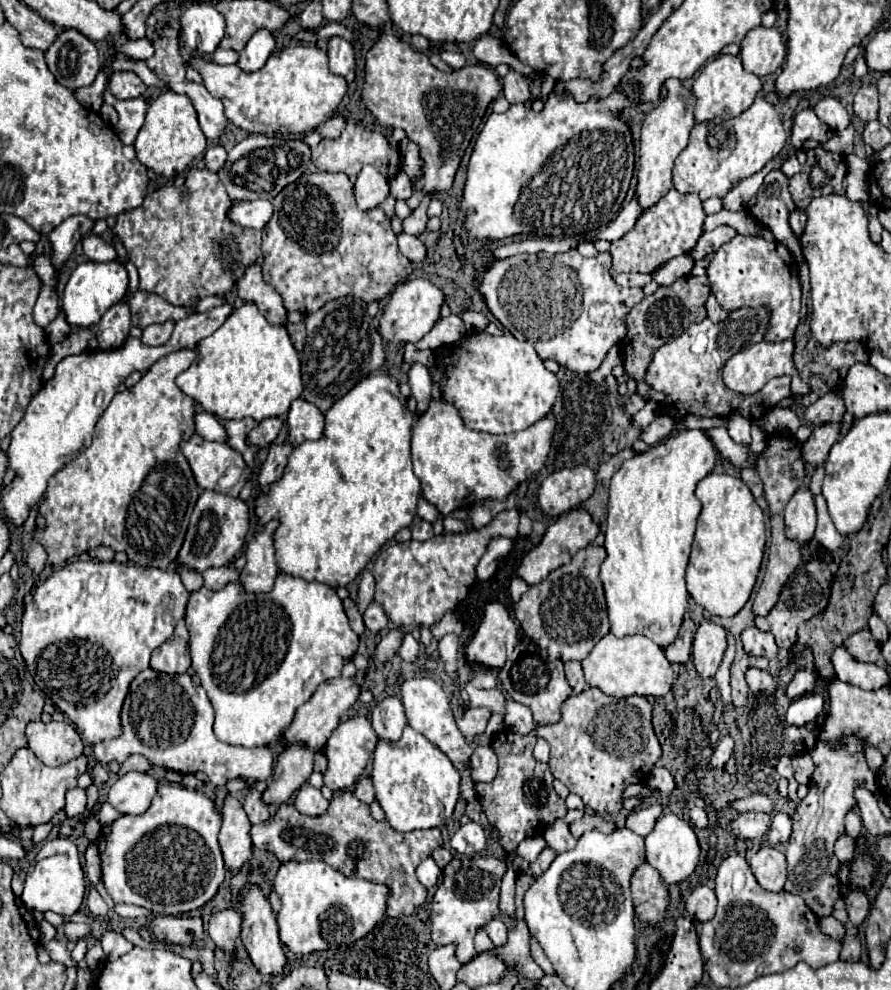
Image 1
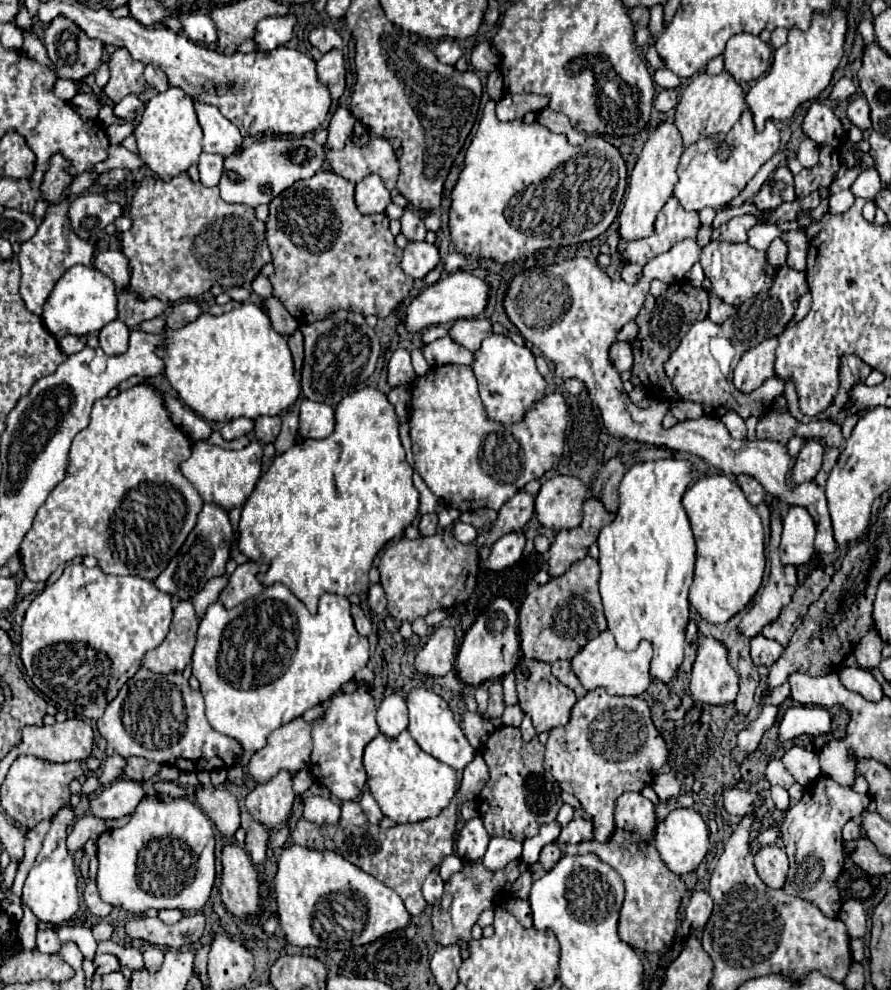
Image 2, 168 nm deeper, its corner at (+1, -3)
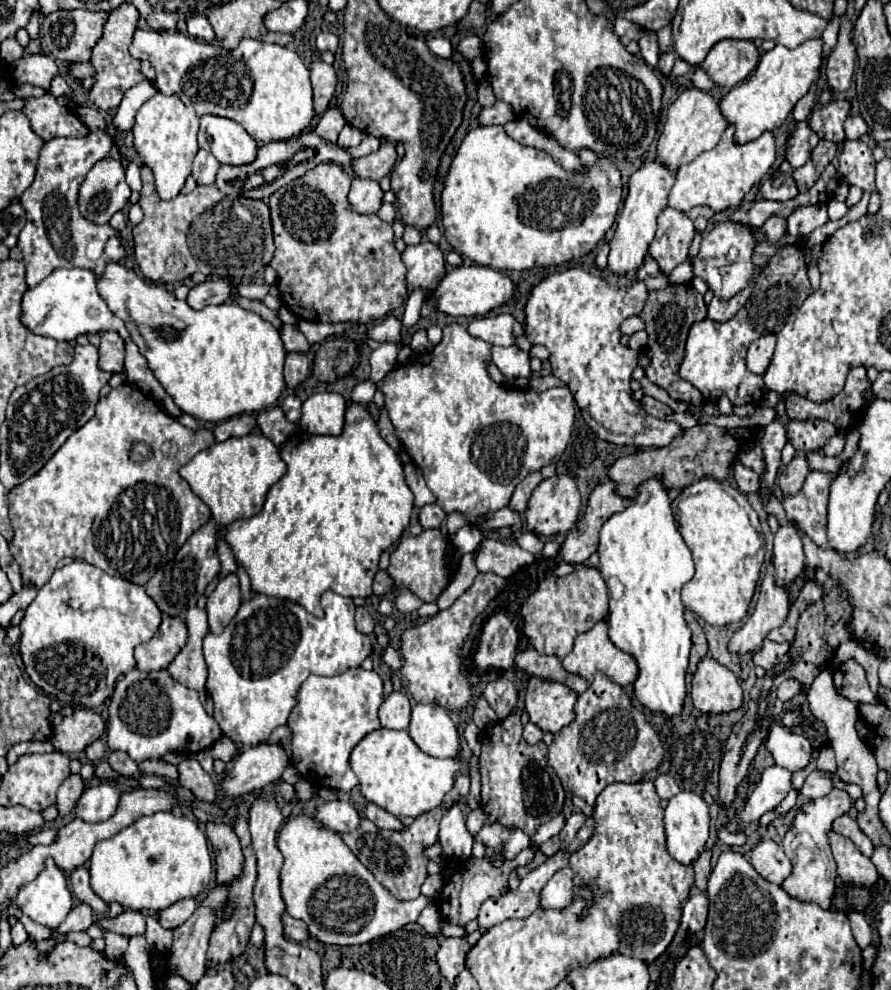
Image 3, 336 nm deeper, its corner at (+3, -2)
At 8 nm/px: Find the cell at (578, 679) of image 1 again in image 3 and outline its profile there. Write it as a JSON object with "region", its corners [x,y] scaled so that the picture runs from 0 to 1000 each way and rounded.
{"region":[[[597,654],[579,664],[579,674],[593,678],[593,682],[599,682],[604,686],[633,690],[640,696],[644,696],[649,702],[655,700],[660,694],[658,686],[653,686],[651,682],[642,682],[642,680],[633,678],[633,674],[624,662],[608,662]]]}

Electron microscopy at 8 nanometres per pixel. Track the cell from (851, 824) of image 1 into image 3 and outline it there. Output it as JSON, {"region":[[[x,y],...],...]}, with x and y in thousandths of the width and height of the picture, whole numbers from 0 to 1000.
{"region":[[[943,823],[943,825],[934,831],[934,839],[938,839],[938,841],[952,845],[972,866],[979,866],[981,856],[979,856],[979,852],[976,852],[976,847],[965,839],[963,831],[961,831],[954,823]]]}

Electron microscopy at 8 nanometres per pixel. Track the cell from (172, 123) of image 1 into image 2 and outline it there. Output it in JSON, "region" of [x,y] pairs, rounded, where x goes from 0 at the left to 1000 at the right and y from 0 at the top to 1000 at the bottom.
{"region":[[[189,89],[184,95],[175,95],[159,115],[157,125],[150,129],[155,141],[155,156],[162,166],[184,184],[209,174],[222,164],[227,154],[227,129],[220,121],[215,101],[202,89]]]}

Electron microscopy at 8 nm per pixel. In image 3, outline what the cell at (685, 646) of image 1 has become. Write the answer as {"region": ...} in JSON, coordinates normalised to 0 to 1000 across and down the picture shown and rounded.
{"region":[[[781,627],[772,629],[774,637],[777,637],[777,658],[774,658],[774,672],[772,672],[772,680],[781,680],[781,672],[786,670],[786,666],[795,660],[795,649],[790,643],[788,633]]]}

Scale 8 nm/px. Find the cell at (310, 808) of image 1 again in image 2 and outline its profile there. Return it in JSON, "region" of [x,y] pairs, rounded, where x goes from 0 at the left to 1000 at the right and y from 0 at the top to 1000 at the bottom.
{"region":[[[359,804],[341,806],[341,826],[352,832],[377,832],[382,828],[382,814]]]}

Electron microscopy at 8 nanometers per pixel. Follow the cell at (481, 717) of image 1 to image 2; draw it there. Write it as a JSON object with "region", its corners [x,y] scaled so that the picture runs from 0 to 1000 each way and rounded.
{"region":[[[554,689],[550,695],[550,707],[548,707],[548,715],[545,715],[545,721],[543,725],[557,725],[557,723],[563,723],[566,719],[566,707],[563,707],[563,691],[561,689]]]}

